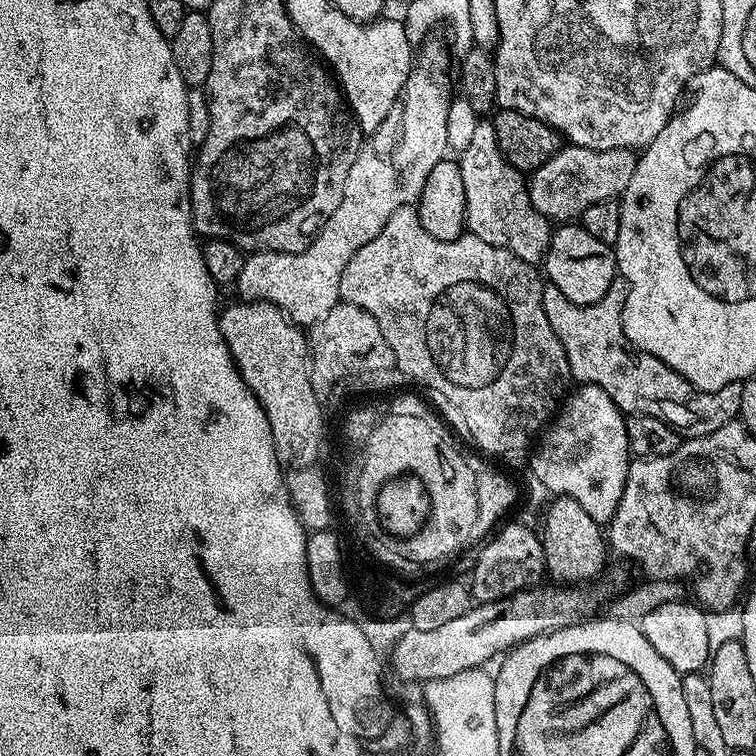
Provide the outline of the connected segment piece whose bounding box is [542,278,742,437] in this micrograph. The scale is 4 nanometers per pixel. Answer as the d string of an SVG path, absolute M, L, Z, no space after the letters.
M622 278L613 280L610 290L606 290L602 299L593 304L575 304L570 302L570 298L566 298L566 294L562 294L562 290L551 286L545 287L542 294L542 310L546 310L546 318L550 318L550 326L554 334L558 334L562 350L566 350L573 381L577 385L593 384L606 390L606 394L610 394L610 398L625 414L650 414L650 418L658 418L671 428L675 428L677 432L687 434L689 437L714 434L714 430L737 419L742 406L742 383L722 386L722 390L713 392L698 390L693 384L686 382L682 374L670 370L666 362L654 358L648 352L638 352L632 347L622 326L622 310L627 297L628 283Z

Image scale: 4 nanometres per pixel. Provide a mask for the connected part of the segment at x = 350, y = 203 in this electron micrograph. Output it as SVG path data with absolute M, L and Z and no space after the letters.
M425 43L418 52L418 63L412 73L406 78L406 86L402 86L400 98L390 106L390 114L361 143L360 153L354 158L354 166L350 166L350 174L346 174L346 186L342 194L342 202L338 202L338 210L330 214L330 218L320 227L320 231L301 252L254 252L245 255L242 274L236 280L235 291L241 292L243 299L248 302L264 300L267 304L275 304L281 308L288 319L301 326L317 324L335 304L341 303L340 283L342 270L346 270L346 262L371 242L390 222L390 214L394 210L415 205L422 194L422 186L426 186L426 178L438 162L445 159L449 151L446 142L446 114L450 103L448 96L448 80L444 77L444 48L440 44Z

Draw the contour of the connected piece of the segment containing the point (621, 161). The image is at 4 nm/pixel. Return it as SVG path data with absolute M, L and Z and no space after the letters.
M575 146L561 147L527 181L528 197L534 210L550 222L572 222L581 216L586 206L594 202L615 200L623 196L630 178L634 178L639 157L631 148L590 150Z

